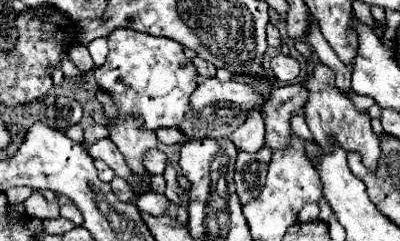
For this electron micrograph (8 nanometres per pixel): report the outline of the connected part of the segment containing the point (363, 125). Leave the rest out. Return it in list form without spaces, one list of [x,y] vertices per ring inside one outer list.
[[[318,65],[314,69],[314,73],[306,79],[304,83],[308,87],[308,103],[304,105],[304,117],[306,117],[306,123],[312,131],[312,137],[314,141],[324,149],[324,151],[330,151],[330,135],[334,137],[334,141],[348,153],[348,151],[356,151],[362,155],[362,163],[370,169],[370,171],[376,171],[376,165],[378,165],[378,159],[380,159],[380,136],[384,131],[379,119],[371,120],[368,113],[358,113],[354,109],[354,103],[350,101],[348,95],[340,93],[334,85],[334,73],[330,67],[326,65]]]

